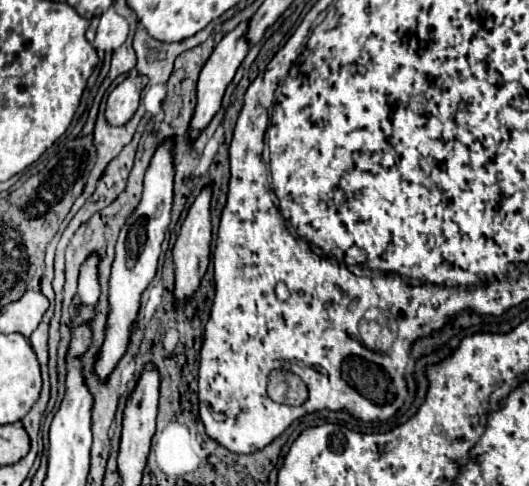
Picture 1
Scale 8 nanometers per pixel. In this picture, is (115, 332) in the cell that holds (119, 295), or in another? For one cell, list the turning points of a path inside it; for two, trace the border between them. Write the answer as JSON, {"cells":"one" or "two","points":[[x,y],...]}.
{"cells":"one","points":[[120,314]]}

